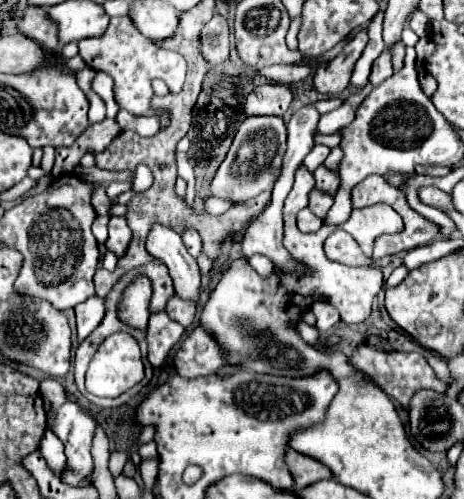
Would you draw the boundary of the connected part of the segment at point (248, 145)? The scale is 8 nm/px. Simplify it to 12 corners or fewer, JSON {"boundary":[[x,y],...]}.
{"boundary":[[248,117],[212,181],[240,201],[270,191],[286,151],[282,117]]}

